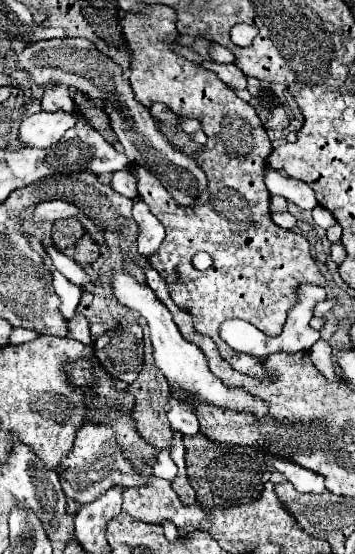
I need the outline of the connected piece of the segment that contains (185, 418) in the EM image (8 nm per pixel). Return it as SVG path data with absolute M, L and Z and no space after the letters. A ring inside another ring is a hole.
M171 395L167 397L167 401L169 401L169 413L167 413L167 417L171 421L171 429L177 431L177 433L181 433L183 437L199 433L195 409L189 403L179 403L179 399L171 399Z

